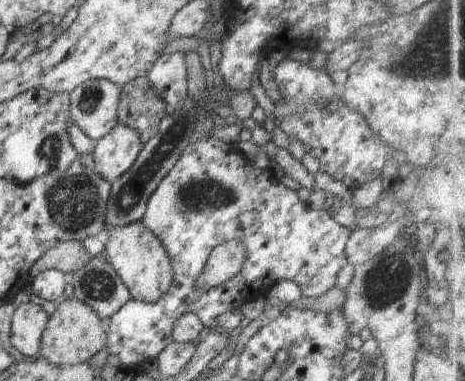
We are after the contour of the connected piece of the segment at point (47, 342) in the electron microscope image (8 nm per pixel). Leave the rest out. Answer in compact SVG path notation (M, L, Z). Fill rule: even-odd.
M73 296L62 302L49 317L41 337L40 355L54 365L78 365L87 362L104 349L107 333L100 325L101 318L88 305Z

